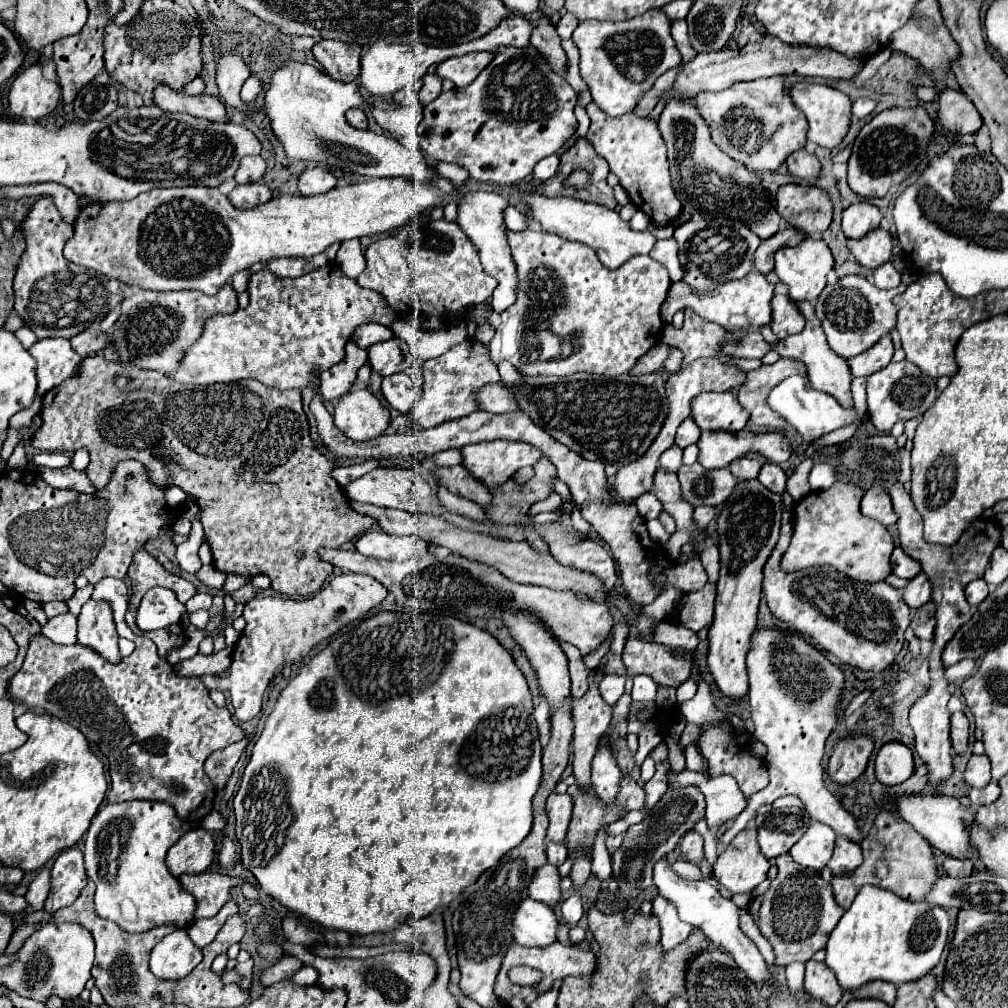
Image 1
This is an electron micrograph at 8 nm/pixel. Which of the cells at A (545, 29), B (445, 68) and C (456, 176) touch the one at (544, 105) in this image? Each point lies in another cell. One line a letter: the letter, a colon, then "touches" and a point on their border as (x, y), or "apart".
A: touches (546, 60)
B: touches (478, 73)
C: touches (454, 164)

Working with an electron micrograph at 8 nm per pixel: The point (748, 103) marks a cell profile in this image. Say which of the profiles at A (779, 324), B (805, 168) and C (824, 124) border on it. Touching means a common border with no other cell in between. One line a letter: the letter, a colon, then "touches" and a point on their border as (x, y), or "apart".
A: apart
B: touches (792, 153)
C: touches (802, 112)

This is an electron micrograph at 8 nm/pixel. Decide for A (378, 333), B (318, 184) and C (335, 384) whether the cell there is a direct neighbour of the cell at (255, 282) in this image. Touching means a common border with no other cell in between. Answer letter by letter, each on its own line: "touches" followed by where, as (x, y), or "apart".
A: touches (367, 322)
B: apart
C: touches (334, 365)

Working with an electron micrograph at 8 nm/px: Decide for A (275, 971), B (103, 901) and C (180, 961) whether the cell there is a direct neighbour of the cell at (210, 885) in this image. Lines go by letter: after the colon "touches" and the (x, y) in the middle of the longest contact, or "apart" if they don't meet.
A: apart
B: touches (189, 893)
C: apart

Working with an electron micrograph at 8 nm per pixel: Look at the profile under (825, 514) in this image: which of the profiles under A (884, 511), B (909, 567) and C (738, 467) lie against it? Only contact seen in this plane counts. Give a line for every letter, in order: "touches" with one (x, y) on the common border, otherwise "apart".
A: touches (868, 516)
B: touches (890, 559)
C: apart

